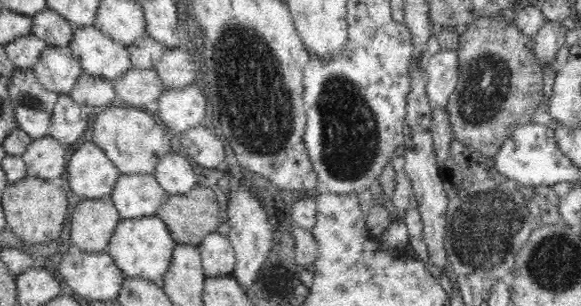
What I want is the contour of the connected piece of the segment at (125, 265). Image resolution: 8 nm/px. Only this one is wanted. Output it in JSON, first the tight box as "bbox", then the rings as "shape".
{"bbox":[105,214,177,287],"shape":[[[156,214],[121,219],[114,229],[105,251],[114,259],[126,277],[145,278],[162,287],[164,275],[171,265],[173,250],[177,244],[166,223]]]}

